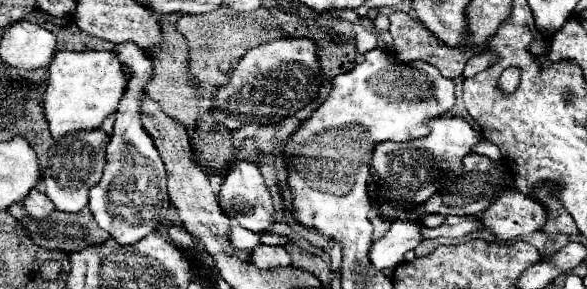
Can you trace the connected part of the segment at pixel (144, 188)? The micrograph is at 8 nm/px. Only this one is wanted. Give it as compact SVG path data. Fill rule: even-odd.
M137 44L117 46L117 54L123 64L131 68L131 78L123 100L119 102L115 130L107 146L107 164L101 180L89 190L89 208L97 224L111 234L119 244L135 244L157 230L169 210L167 194L167 172L159 158L159 152L153 144L153 138L141 124L141 104L145 86L153 80L153 56L149 50Z

